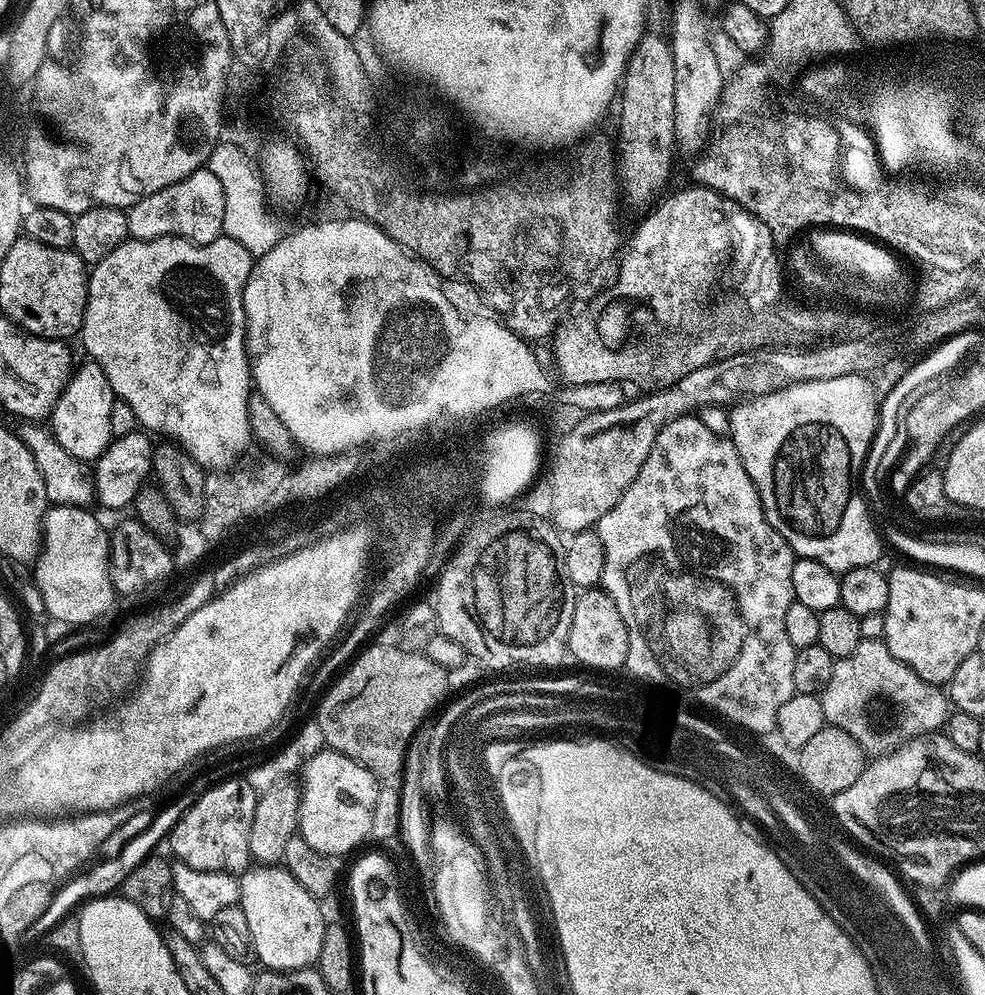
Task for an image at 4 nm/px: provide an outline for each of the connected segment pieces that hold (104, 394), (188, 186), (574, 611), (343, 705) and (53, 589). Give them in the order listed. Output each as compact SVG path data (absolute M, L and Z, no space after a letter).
M95 362L87 363L81 368L79 365L69 375L60 397L56 399L56 405L52 407L50 431L62 446L62 450L74 454L74 458L79 460L95 462L114 439L110 430L110 406L114 393L102 366L98 366Z
M206 166L194 174L142 198L133 208L127 209L128 235L133 240L157 240L163 236L180 236L192 244L214 242L224 235L225 195L222 182Z
M603 587L585 588L570 607L568 621L567 655L588 668L601 668L608 672L611 668L623 669L628 662L628 627L614 606L614 598Z
M376 644L373 648L370 647L365 647L362 654L357 655L335 677L331 687L320 696L322 698L316 712L332 720L332 732L324 732L325 745L331 751L341 752L343 756L349 756L359 764L398 762L400 753L407 754L408 744L414 739L421 725L441 707L440 699L448 692L450 672L447 668L436 665L424 652L404 652L392 644Z
M52 504L44 513L40 554L34 561L36 588L44 608L64 624L88 624L112 608L114 589L108 577L110 536L87 507Z

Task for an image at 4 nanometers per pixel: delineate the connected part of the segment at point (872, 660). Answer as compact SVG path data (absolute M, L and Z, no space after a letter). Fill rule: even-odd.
M863 639L854 654L839 657L830 683L819 697L825 721L846 730L872 758L888 756L920 736L939 733L950 715L945 689L926 682L906 662L890 654L883 639Z

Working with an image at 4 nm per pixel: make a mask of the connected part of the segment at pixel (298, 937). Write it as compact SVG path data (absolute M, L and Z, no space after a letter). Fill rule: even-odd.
M256 866L239 877L240 909L250 925L255 959L274 972L296 972L319 961L326 927L321 901L306 894L298 882L280 866Z

